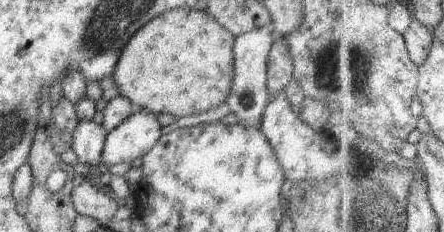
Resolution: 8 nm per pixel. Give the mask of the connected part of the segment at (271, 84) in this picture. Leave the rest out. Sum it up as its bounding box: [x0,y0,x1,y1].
[266,37,293,97]

